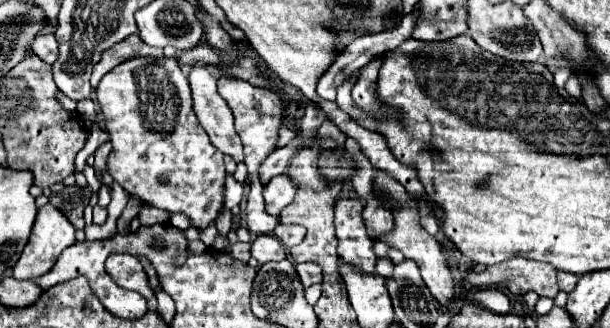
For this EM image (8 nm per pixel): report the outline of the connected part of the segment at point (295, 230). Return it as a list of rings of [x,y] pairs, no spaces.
[[[277,224],[277,228],[273,230],[275,238],[285,244],[287,248],[299,244],[303,238],[305,238],[305,230],[303,226],[285,226],[285,224]]]

